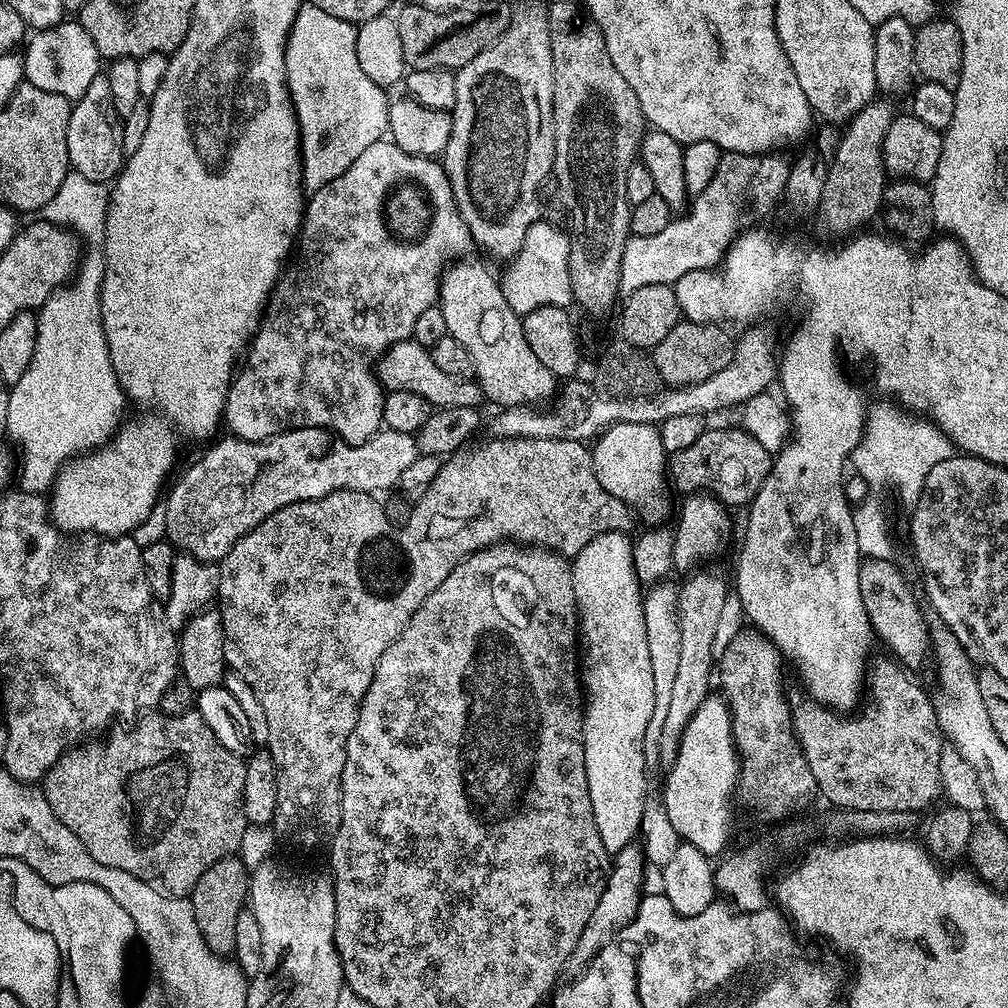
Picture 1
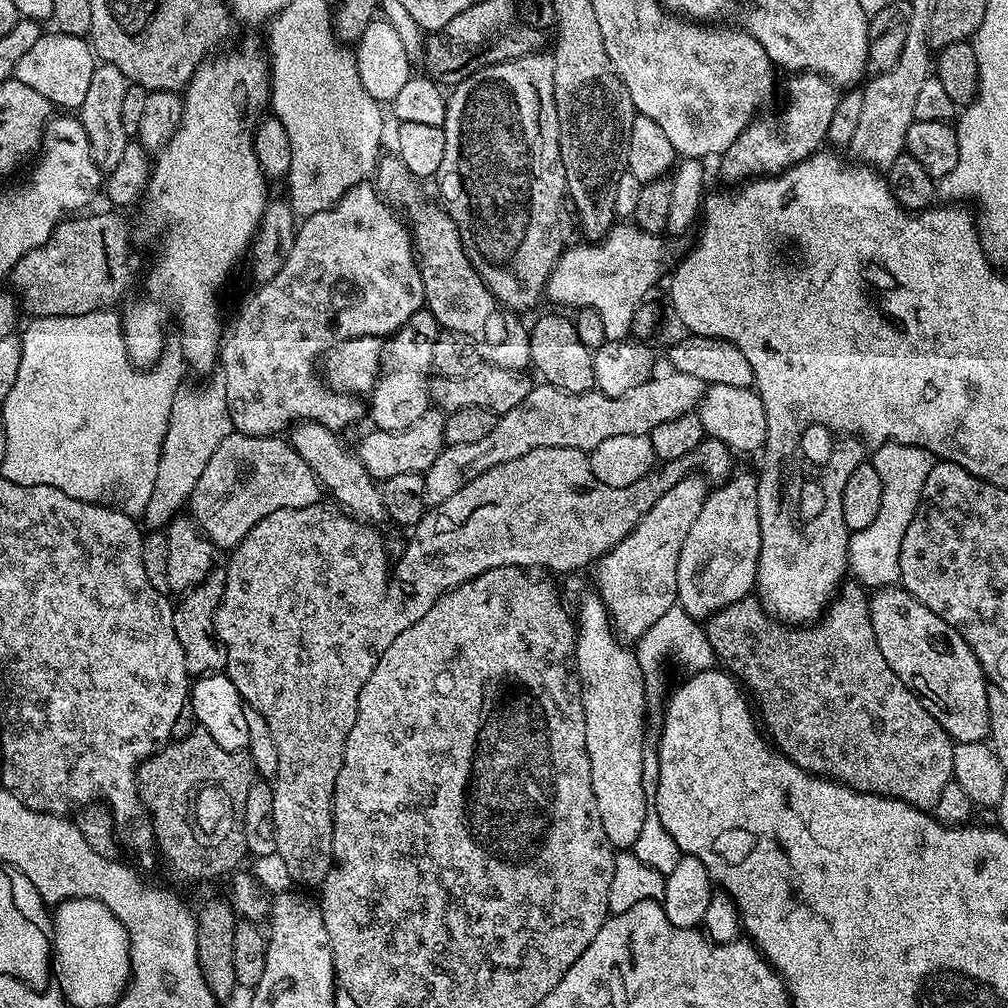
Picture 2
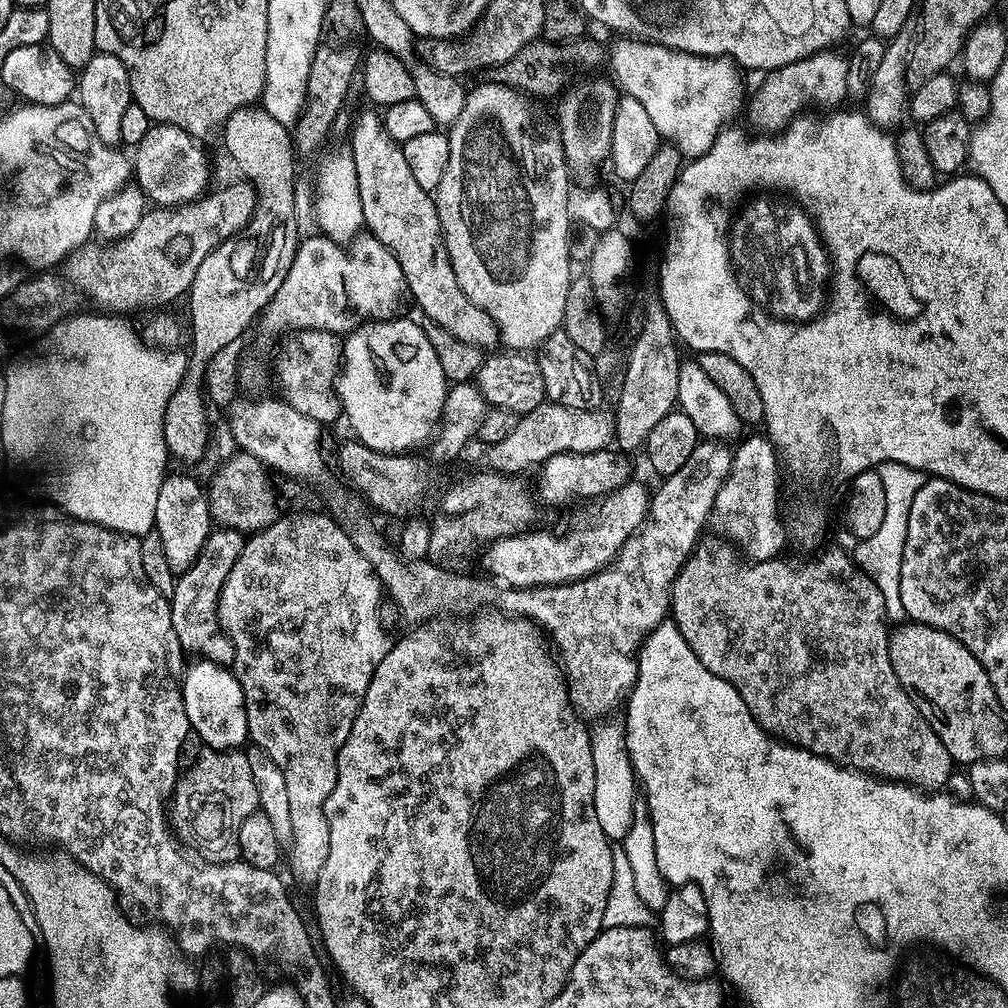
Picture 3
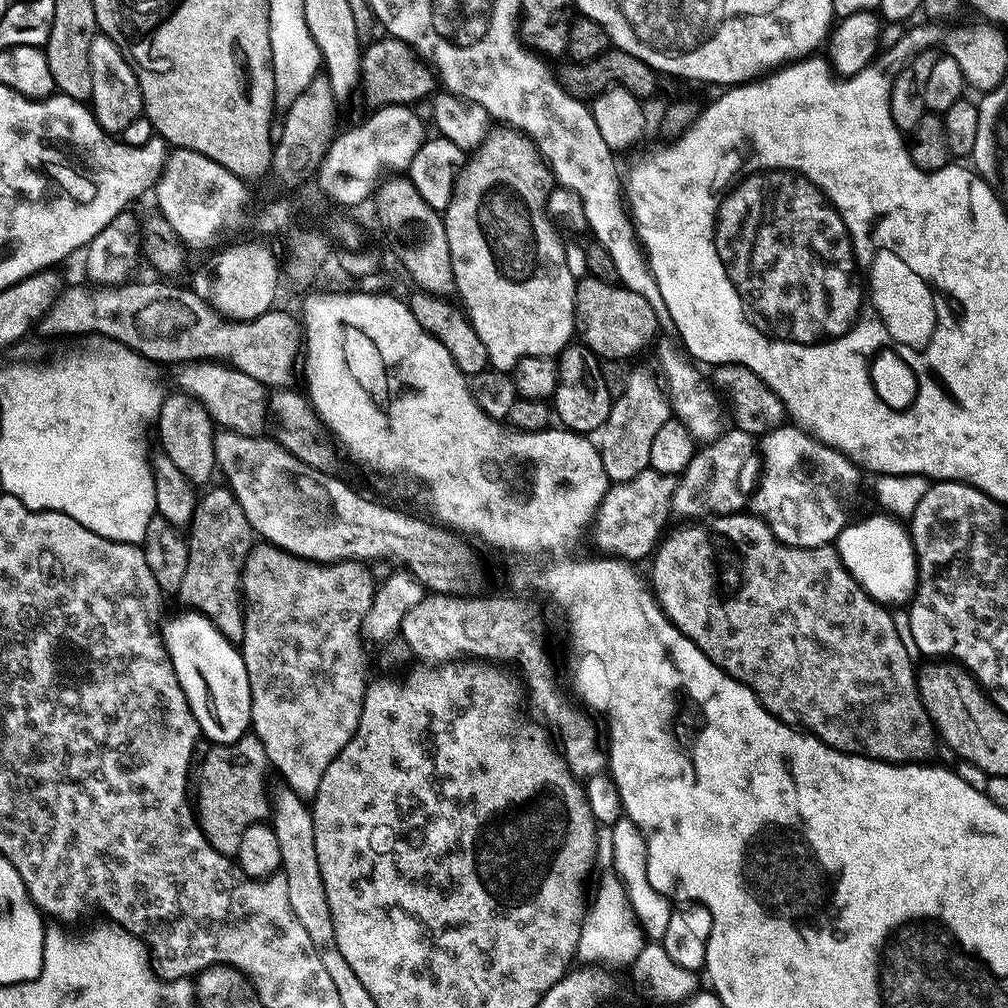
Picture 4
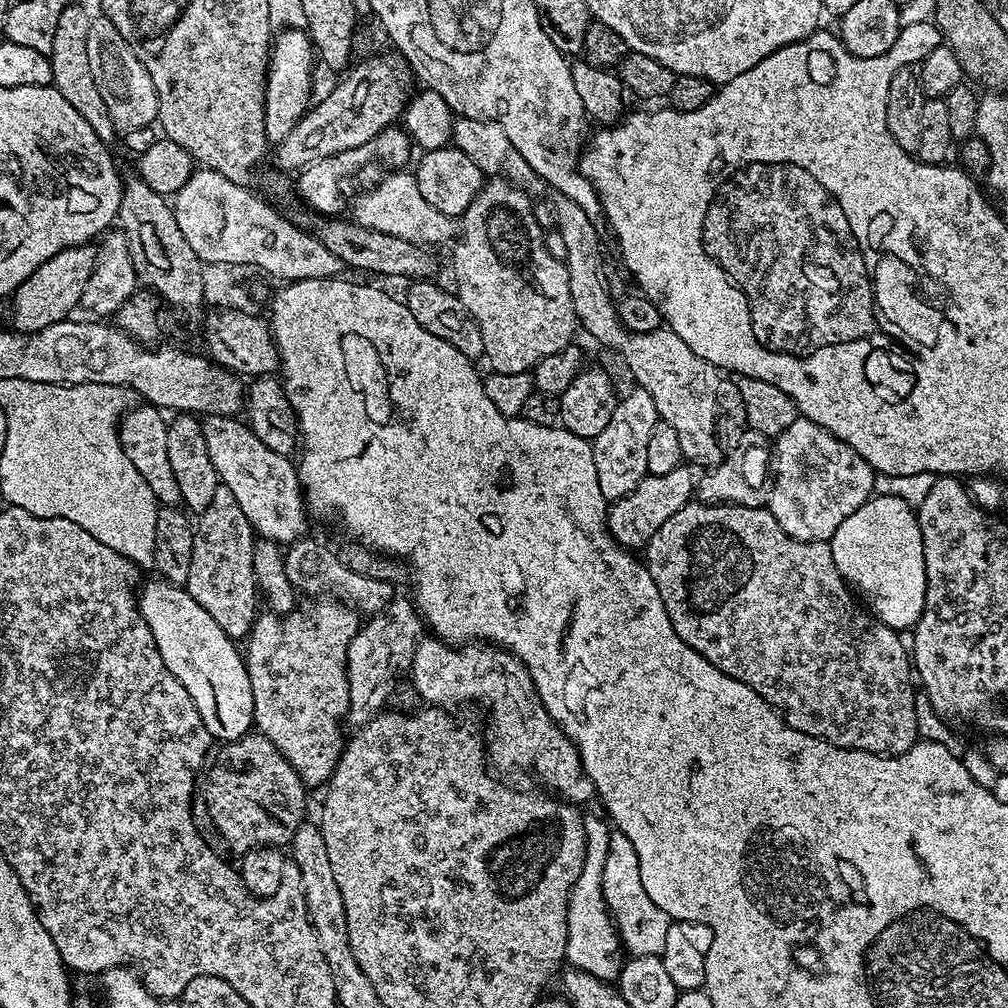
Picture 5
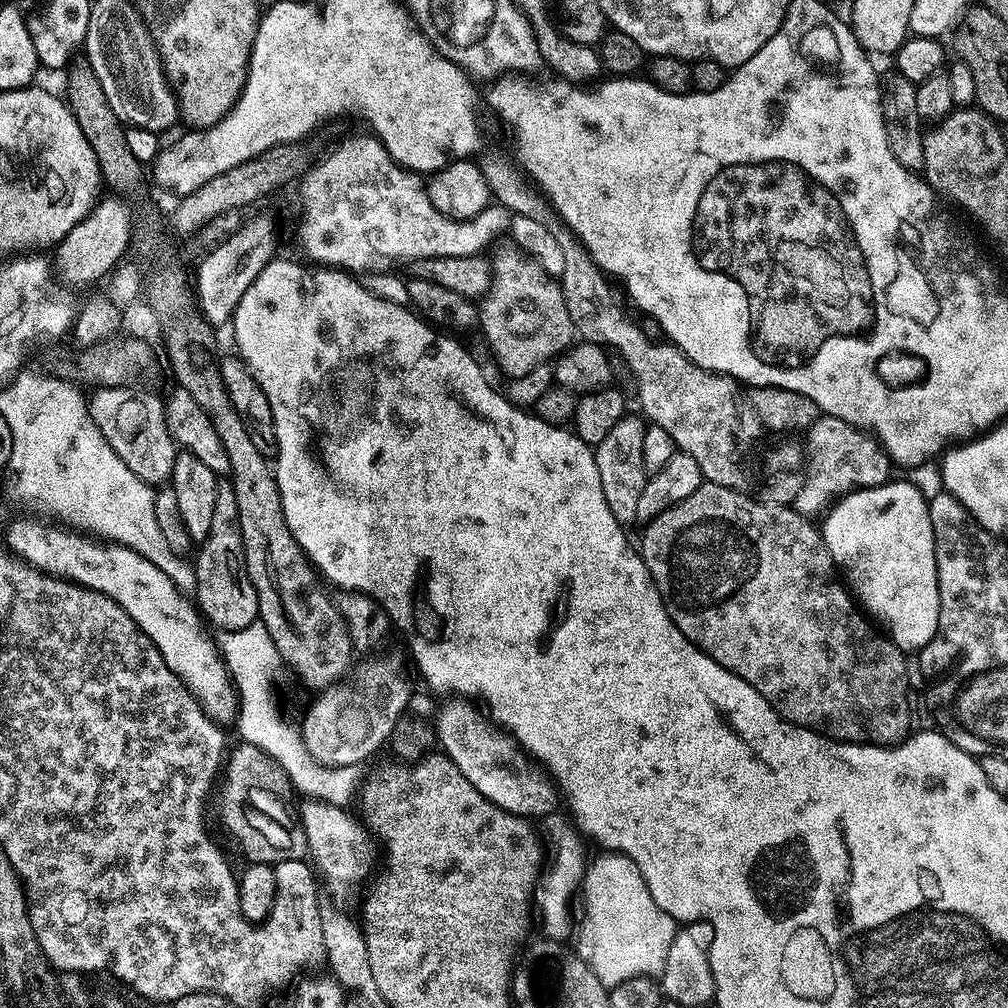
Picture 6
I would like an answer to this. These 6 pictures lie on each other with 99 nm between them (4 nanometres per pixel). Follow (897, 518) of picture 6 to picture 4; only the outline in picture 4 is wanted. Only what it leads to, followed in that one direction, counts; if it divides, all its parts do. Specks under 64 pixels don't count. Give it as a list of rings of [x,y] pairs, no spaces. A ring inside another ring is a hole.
[[[887,514],[868,516],[865,520],[844,525],[834,541],[836,552],[842,558],[848,573],[870,595],[885,606],[907,605],[916,590],[916,551],[907,527],[899,519]]]

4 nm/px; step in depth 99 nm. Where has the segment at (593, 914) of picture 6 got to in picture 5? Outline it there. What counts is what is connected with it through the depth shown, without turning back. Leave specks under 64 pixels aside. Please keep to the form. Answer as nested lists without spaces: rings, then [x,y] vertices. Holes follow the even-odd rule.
[[[619,830],[613,831],[609,838],[609,850],[606,854],[605,866],[601,870],[599,891],[615,921],[616,931],[621,945],[629,948],[632,956],[660,956],[666,946],[666,930],[670,918],[654,902],[650,902],[650,894],[646,894],[646,886],[642,886],[642,874],[638,870],[638,854]]]

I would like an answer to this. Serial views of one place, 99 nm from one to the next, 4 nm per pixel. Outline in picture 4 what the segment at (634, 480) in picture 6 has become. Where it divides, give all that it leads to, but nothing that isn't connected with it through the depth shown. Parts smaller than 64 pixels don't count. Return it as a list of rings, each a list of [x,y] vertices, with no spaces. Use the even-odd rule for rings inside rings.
[[[642,366],[631,369],[622,394],[613,399],[610,414],[596,433],[596,445],[609,481],[629,480],[645,471],[650,460],[651,443],[659,427],[671,418],[671,403],[659,377]]]

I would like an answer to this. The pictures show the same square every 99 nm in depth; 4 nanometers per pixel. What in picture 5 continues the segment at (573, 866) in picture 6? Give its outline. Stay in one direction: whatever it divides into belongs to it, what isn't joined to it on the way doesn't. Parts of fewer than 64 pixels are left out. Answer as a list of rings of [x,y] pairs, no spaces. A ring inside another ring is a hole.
[[[585,813],[583,817],[584,836],[587,838],[586,858],[583,860],[582,874],[578,876],[568,899],[565,961],[575,971],[590,973],[592,977],[612,982],[620,975],[622,962],[618,950],[621,952],[622,945],[615,921],[603,900],[603,893],[598,891],[612,830],[602,816],[600,818],[594,814]]]

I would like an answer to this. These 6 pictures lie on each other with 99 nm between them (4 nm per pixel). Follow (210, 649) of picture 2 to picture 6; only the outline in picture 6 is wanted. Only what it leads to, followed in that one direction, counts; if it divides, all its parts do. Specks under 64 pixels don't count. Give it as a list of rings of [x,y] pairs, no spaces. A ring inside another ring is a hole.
[[[218,479],[211,527],[212,529],[199,545],[200,553],[198,553],[199,548],[195,553],[197,556],[196,560],[194,559],[196,569],[194,600],[203,619],[213,629],[220,632],[243,632],[258,619],[260,611],[258,594],[250,582],[244,561],[244,547],[238,522],[238,502],[234,498],[231,479]]]

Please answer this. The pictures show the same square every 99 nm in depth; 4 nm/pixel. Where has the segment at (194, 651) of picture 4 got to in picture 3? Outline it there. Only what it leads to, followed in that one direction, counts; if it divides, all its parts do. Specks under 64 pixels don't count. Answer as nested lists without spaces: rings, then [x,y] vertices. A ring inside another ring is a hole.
[[[196,658],[185,667],[180,689],[184,695],[184,705],[186,706],[186,718],[191,731],[196,732],[205,740],[207,747],[212,750],[236,750],[241,747],[243,740],[249,739],[248,723],[246,722],[246,706],[244,705],[244,695],[242,686],[238,682],[235,672],[231,667],[216,664],[213,660]]]

